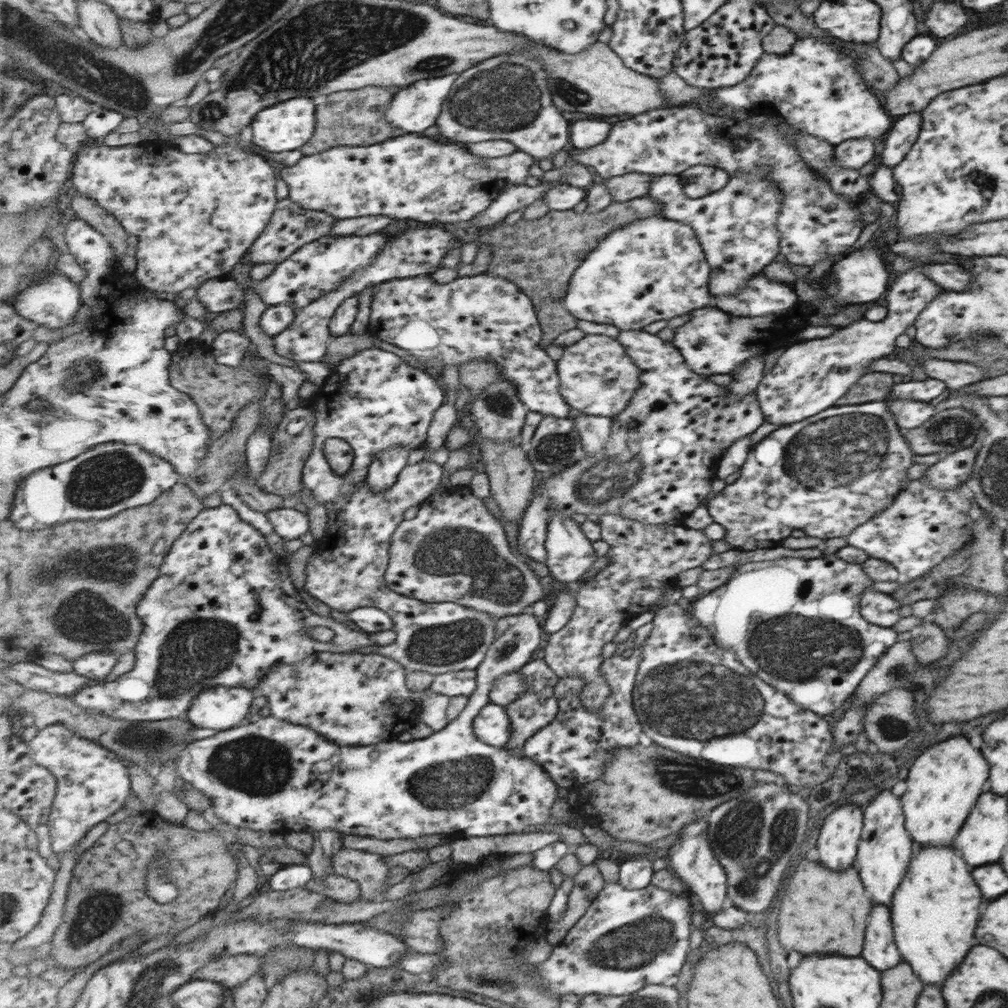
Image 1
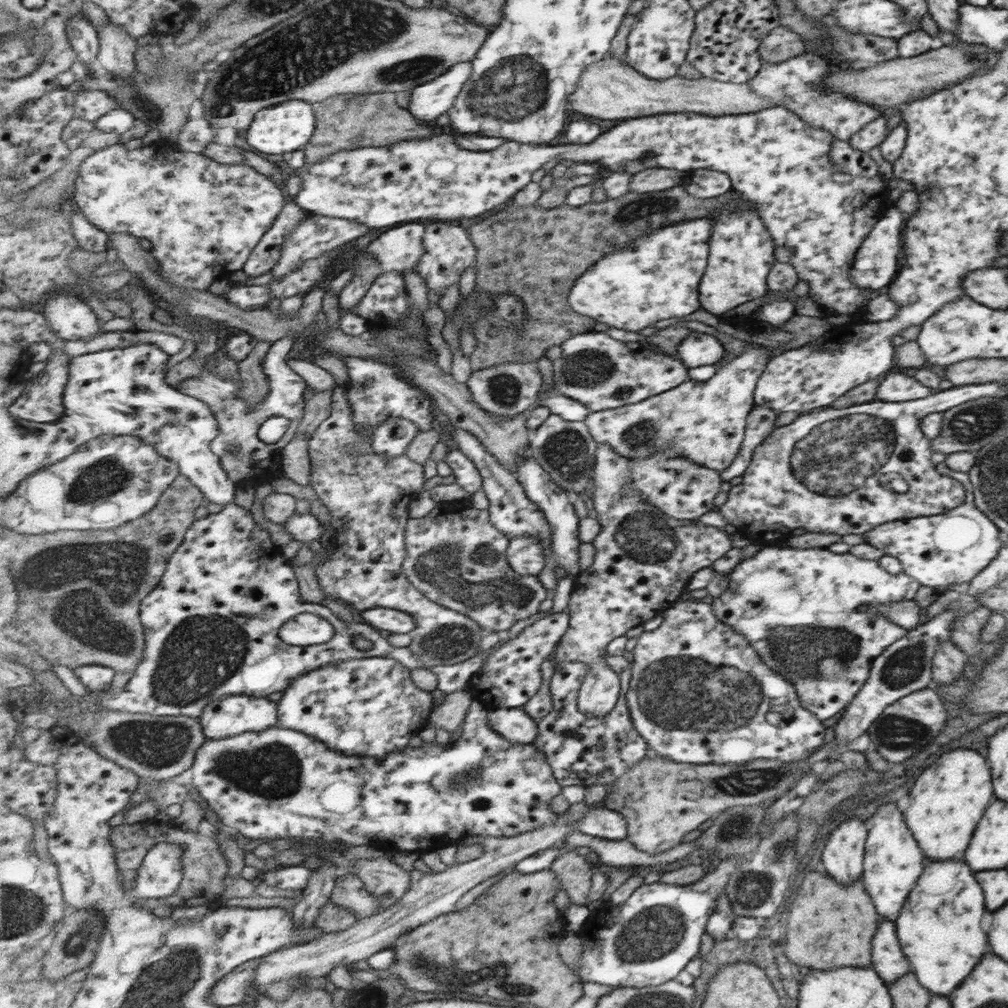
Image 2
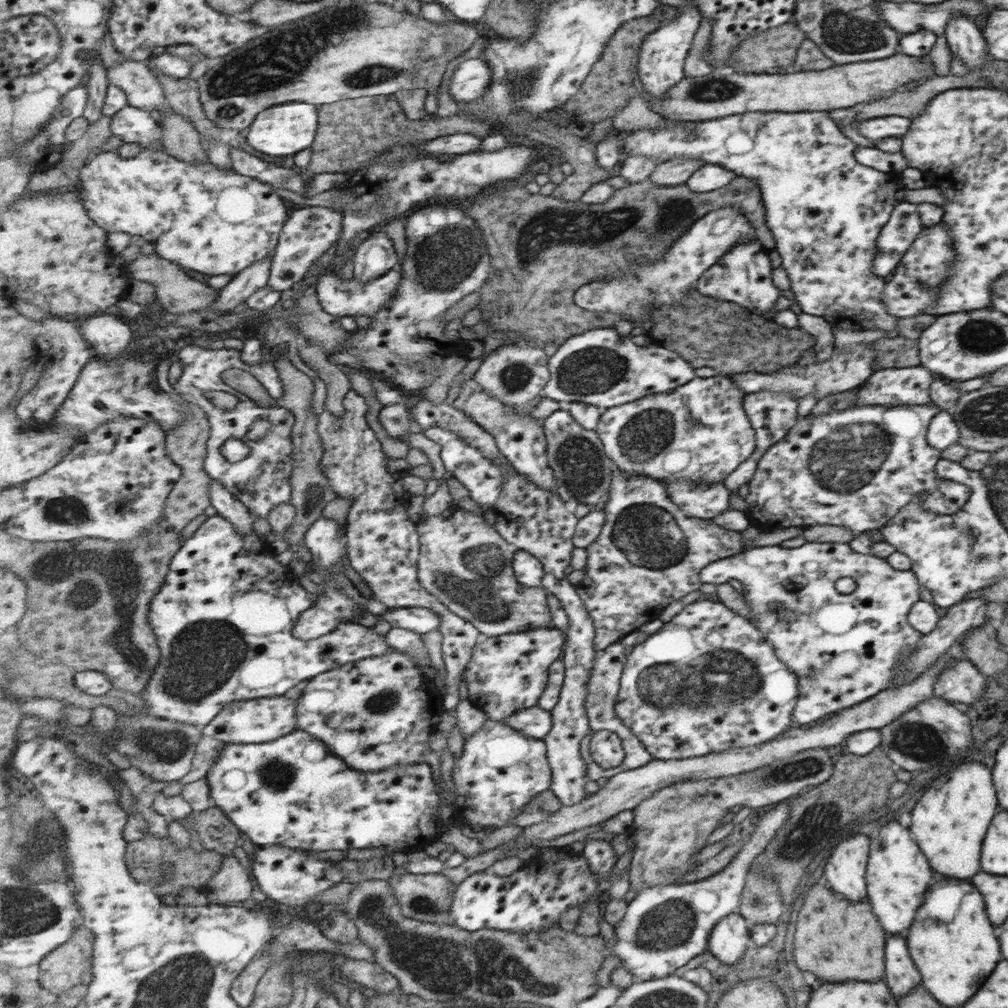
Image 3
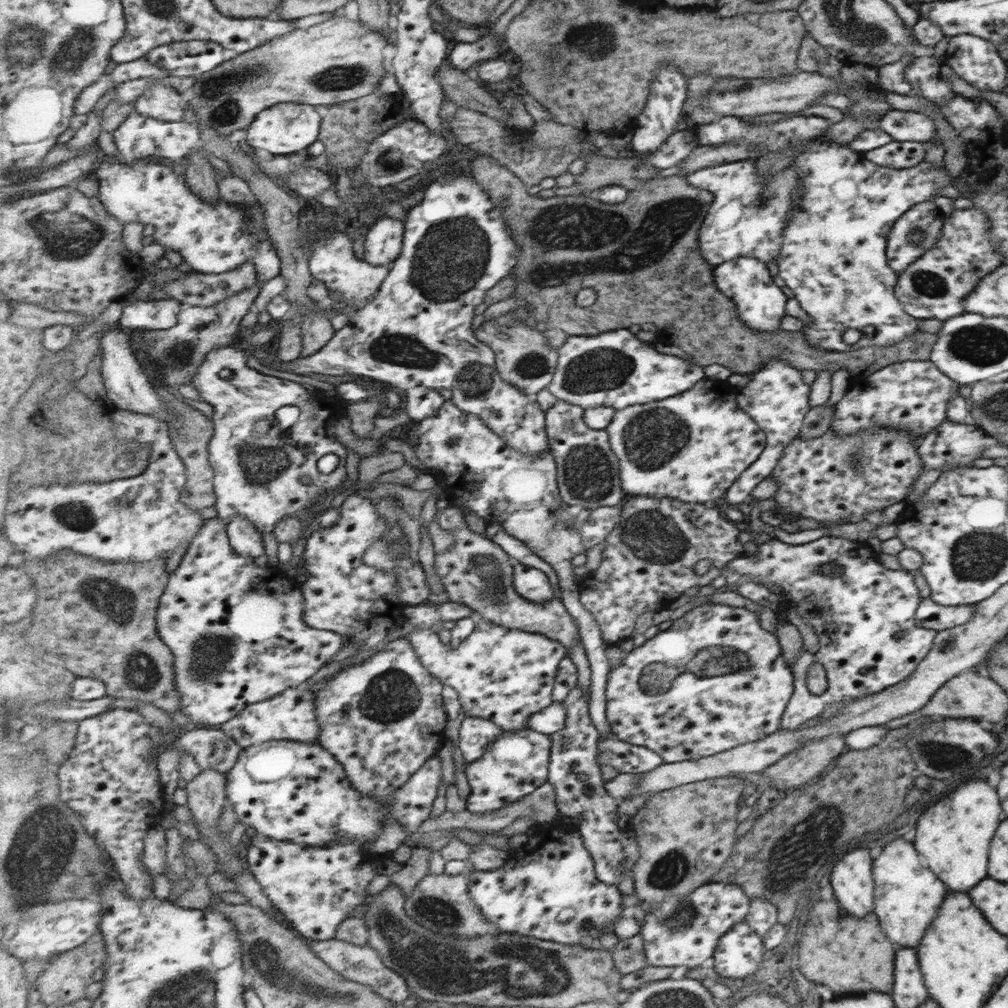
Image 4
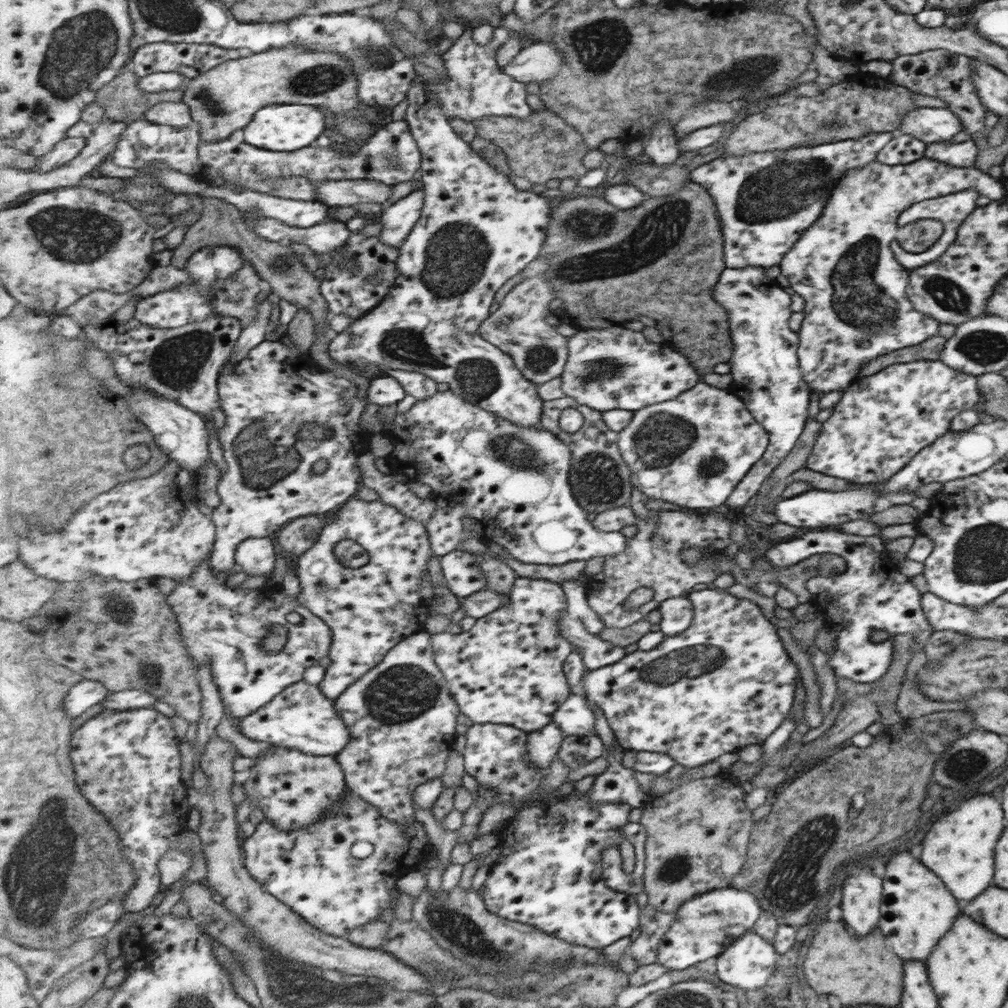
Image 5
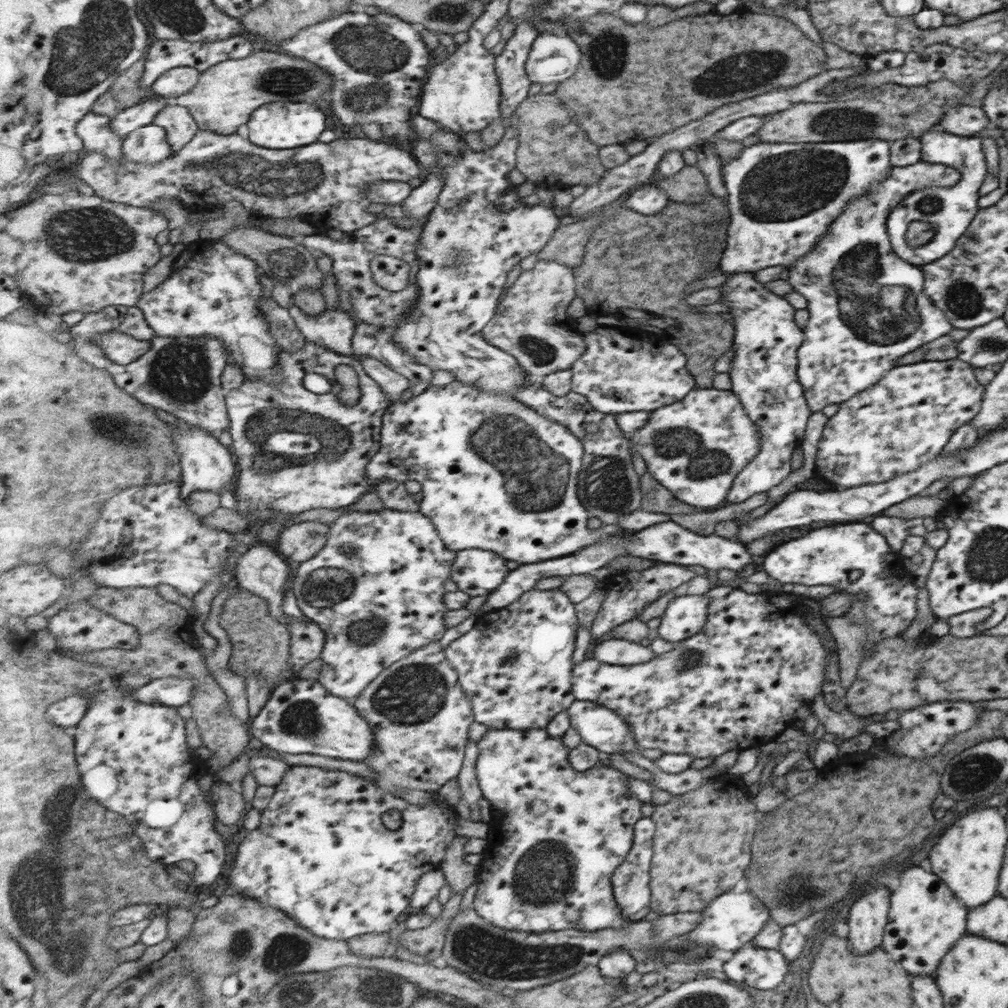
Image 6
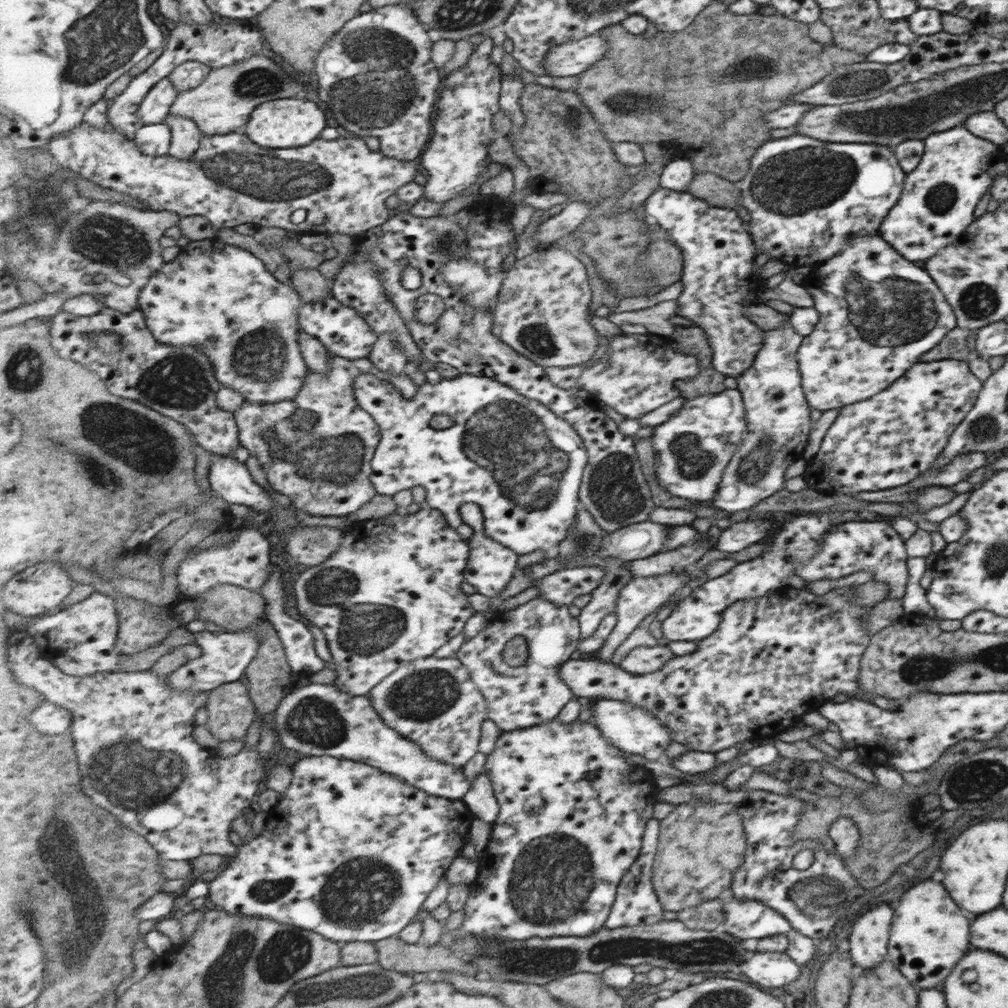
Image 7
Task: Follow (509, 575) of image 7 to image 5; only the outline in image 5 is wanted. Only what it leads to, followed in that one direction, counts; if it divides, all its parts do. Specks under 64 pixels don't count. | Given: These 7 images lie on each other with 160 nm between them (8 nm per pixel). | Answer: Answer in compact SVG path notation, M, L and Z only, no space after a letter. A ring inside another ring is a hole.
M459 549L451 551L441 556L441 568L448 585L463 599L485 590L485 585L488 585L488 578L473 553Z

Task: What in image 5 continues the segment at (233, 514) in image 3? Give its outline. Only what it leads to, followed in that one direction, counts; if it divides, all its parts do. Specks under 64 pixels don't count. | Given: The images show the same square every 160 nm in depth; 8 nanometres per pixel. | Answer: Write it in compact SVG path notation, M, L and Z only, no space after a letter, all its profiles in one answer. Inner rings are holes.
M269 537L247 538L237 548L237 571L247 572L251 576L269 577L275 568L275 560L277 554Z

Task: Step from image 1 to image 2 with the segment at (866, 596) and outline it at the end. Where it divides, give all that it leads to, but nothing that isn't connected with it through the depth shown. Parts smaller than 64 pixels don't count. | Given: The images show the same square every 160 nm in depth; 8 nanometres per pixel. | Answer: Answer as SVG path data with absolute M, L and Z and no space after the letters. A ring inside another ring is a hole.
M913 599L887 602L871 606L862 604L857 607L857 611L875 611L878 616L883 618L887 615L893 623L904 627L907 631L918 627L924 620L922 609L919 609L919 607L915 605Z

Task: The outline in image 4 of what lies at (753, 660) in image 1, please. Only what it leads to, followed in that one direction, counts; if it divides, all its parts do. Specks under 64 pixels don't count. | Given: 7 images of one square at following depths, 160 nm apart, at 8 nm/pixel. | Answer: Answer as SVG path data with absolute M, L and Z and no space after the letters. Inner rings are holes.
M822 537L790 546L779 540L769 540L758 546L755 555L736 558L724 569L757 579L761 585L777 586L781 601L786 601L796 609L796 614L804 616L816 633L817 651L808 653L803 649L790 666L795 692L784 709L781 729L809 726L813 718L821 718L835 702L862 698L899 684L915 672L935 640L936 631L915 622L920 602L911 572L879 566L865 541ZM829 562L841 566L839 576L831 577L817 571L819 566ZM897 632L904 633L897 636ZM813 662L821 664L825 671L827 687L821 695L813 695L805 687L805 672Z

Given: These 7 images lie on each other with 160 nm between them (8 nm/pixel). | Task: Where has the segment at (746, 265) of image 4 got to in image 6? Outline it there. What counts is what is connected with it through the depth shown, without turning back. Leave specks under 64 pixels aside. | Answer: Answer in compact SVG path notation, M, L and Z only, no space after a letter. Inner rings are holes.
M734 273L727 277L727 280L721 287L721 300L725 303L726 312L731 314L733 319L733 327L736 332L733 334L733 346L735 358L731 369L726 373L729 375L733 395L737 396L741 407L745 408L745 414L756 423L758 433L760 434L759 452L746 464L743 470L740 470L733 479L732 485L728 490L725 502L736 505L738 502L747 501L749 497L753 497L757 492L765 492L773 488L775 484L779 484L783 478L789 474L789 456L791 452L799 446L803 432L805 432L805 424L809 418L807 399L804 397L804 388L799 383L799 376L796 374L796 350L804 342L804 332L793 324L793 307L783 296L771 294L769 290L763 288L763 284L759 284L751 273Z

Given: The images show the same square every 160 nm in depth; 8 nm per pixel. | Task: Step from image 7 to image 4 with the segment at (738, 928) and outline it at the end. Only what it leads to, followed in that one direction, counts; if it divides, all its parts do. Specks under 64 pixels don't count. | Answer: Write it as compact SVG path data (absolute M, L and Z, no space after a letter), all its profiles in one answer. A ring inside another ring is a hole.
M708 882L691 893L665 897L663 902L651 905L640 930L648 966L686 966L690 969L709 958L714 953L717 939L727 933L733 925L744 920L749 913L749 896L739 884Z

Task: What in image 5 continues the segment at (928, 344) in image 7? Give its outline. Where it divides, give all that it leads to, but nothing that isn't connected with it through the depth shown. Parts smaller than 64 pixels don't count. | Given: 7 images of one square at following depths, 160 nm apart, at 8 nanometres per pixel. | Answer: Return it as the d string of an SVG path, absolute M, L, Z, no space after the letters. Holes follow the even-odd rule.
M925 157L893 166L879 164L875 160L864 168L849 169L831 190L821 216L801 232L801 238L788 250L778 267L780 275L787 278L789 287L804 301L804 318L796 333L800 338L796 355L804 381L818 398L833 390L843 392L859 378L861 368L869 361L919 345L937 335L940 325L937 320L912 307L906 295L910 270L901 266L893 256L889 243L895 238L896 220L903 210L917 202L961 190L976 190L991 201L1000 201L1005 194L1002 183L975 167L961 168Z

